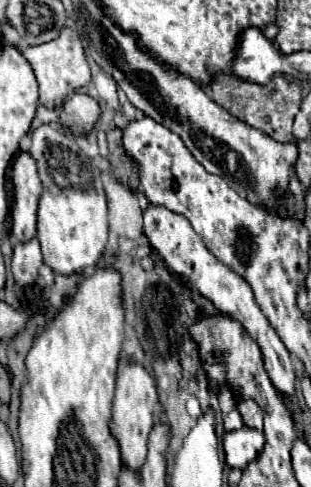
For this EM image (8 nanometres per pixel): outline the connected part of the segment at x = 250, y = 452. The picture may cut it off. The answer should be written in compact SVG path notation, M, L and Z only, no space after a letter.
M243 427L239 431L225 433L223 449L225 449L225 463L233 469L245 469L247 463L255 461L265 447L265 433L259 429Z

